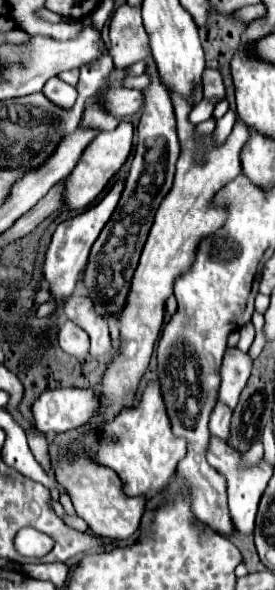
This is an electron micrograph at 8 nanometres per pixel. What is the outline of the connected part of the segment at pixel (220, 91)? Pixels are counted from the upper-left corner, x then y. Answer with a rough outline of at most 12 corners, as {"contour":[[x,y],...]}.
{"contour":[[218,70],[202,74],[204,98],[226,98],[226,88]]}

